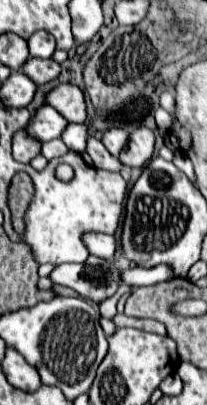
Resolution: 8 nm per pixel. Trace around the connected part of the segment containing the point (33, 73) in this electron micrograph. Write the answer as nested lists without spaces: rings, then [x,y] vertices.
[[[29,58],[23,66],[23,72],[33,78],[35,84],[47,84],[55,80],[61,74],[61,64],[55,62],[53,58],[49,60],[39,60],[39,58]]]

